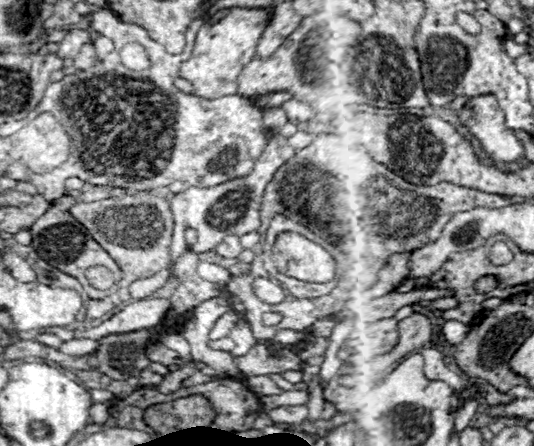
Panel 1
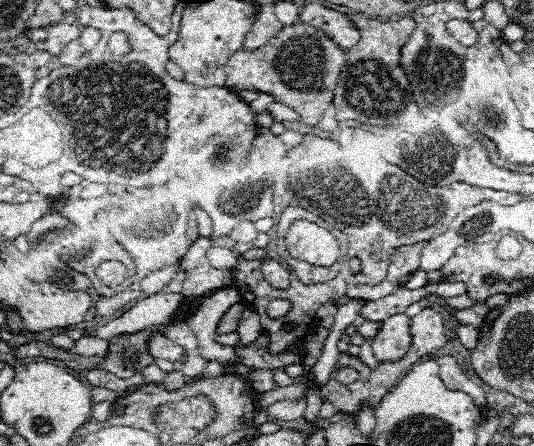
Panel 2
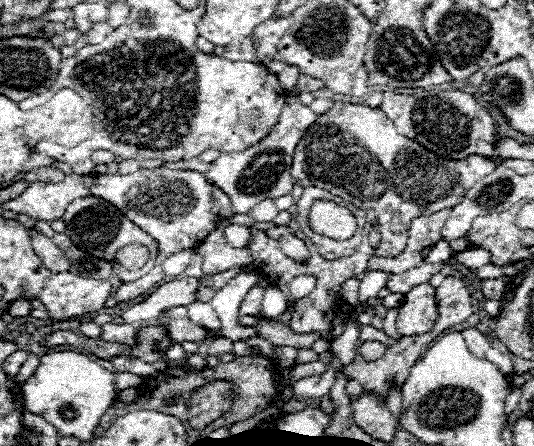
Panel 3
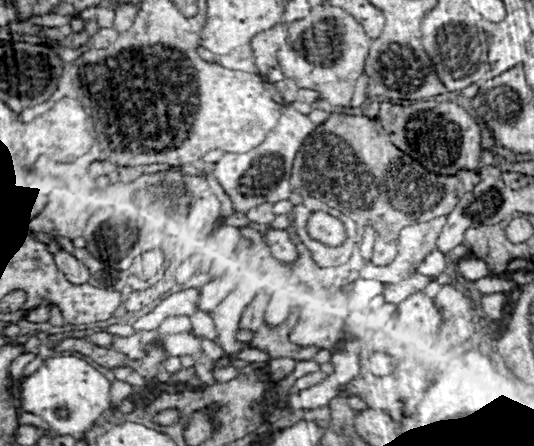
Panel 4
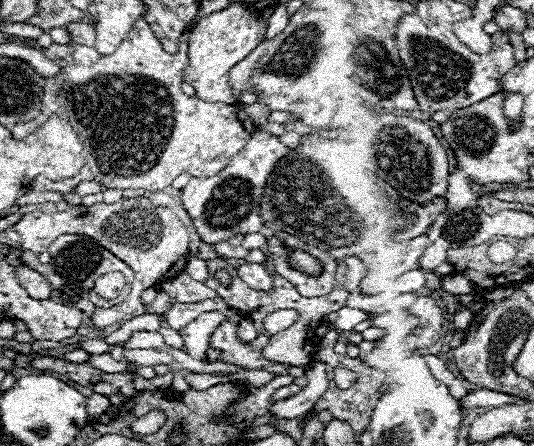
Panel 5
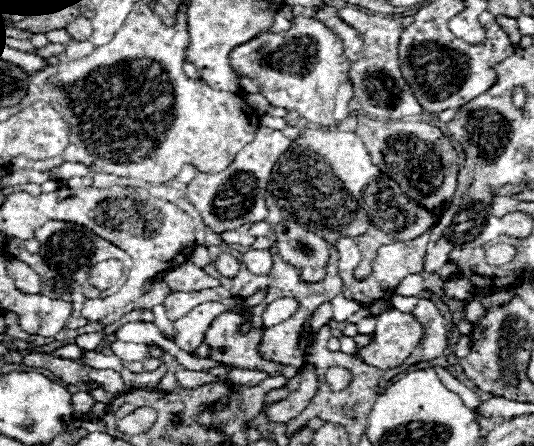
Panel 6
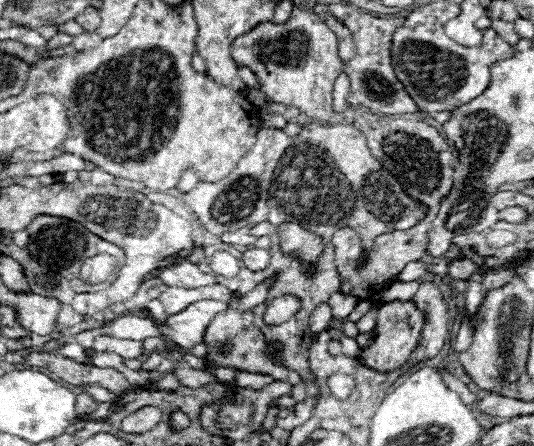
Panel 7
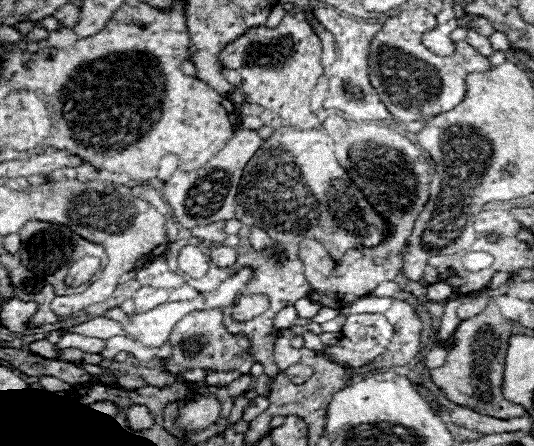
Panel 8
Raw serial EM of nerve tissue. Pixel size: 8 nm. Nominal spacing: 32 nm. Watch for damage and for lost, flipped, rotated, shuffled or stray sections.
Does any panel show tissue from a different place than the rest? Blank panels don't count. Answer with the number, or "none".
none

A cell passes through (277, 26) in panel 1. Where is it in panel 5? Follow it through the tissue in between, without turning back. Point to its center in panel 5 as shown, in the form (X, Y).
(280, 21)

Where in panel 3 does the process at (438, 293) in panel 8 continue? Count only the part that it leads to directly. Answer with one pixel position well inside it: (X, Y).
(474, 259)

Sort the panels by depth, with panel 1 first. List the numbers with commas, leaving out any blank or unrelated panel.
1, 2, 3, 4, 5, 6, 7, 8

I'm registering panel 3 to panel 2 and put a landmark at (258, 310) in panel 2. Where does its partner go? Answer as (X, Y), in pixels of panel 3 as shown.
(281, 288)

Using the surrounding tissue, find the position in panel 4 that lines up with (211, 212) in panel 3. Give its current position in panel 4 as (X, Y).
(210, 212)

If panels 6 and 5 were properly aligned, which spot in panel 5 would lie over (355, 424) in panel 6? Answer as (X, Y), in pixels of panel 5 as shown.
(359, 421)

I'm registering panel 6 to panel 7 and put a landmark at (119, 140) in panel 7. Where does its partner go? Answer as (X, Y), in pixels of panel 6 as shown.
(118, 140)

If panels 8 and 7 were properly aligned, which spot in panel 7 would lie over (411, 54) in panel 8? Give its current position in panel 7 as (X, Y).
(435, 46)

